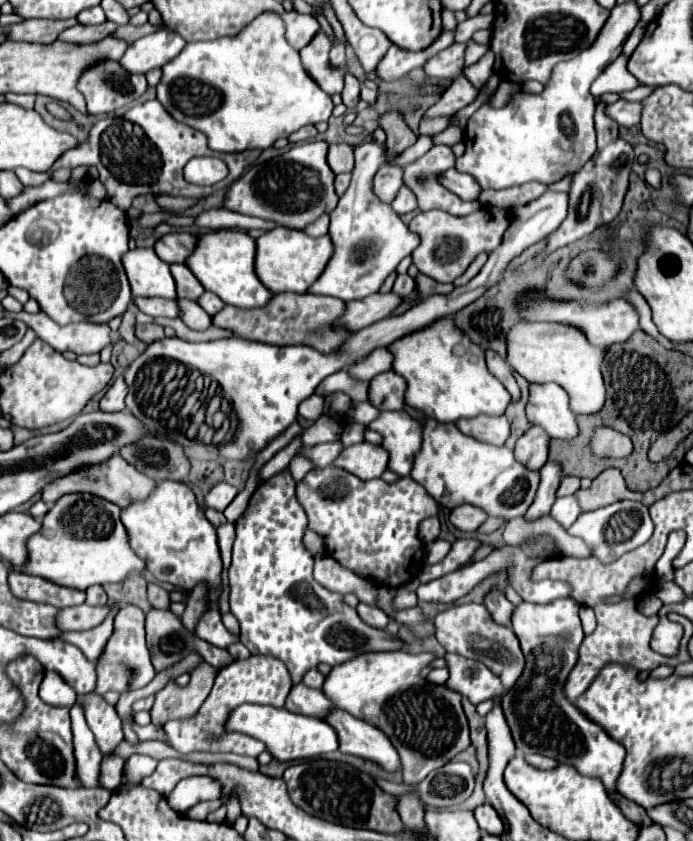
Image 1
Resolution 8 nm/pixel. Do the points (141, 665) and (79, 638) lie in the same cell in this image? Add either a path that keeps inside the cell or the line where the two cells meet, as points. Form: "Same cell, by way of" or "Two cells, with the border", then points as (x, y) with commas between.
Two cells, with the border (96, 666), (105, 650), (107, 641), (109, 641), (113, 634), (114, 618), (118, 613), (119, 605)

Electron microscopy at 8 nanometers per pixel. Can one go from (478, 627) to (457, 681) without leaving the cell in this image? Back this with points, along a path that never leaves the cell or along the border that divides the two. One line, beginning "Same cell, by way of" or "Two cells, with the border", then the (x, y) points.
Two cells, with the border (447, 654), (459, 654), (469, 659), (476, 659), (482, 661), (501, 680), (501, 683), (505, 686), (506, 690)

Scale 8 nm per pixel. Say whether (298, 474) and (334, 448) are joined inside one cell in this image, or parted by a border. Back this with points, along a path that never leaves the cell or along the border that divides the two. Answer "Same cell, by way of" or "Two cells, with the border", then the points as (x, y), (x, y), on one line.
Two cells, with the border (296, 456), (306, 457), (313, 464), (314, 468)

